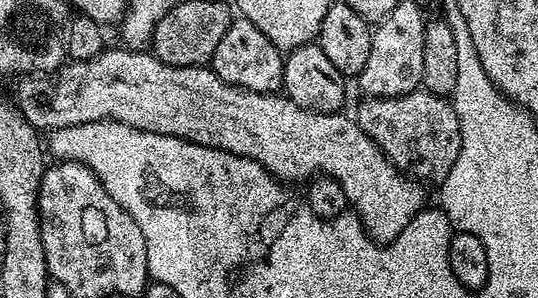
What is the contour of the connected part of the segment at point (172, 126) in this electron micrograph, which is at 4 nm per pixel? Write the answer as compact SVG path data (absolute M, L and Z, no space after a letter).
M121 48L122 50L103 49L101 54L92 56L83 62L67 61L53 72L44 74L35 74L33 76L22 76L17 79L18 82L18 98L16 97L16 105L18 111L29 120L34 129L39 132L49 132L51 130L59 130L60 128L68 128L76 124L86 124L88 122L119 122L120 124L128 124L132 128L140 128L147 130L153 134L163 134L169 138L183 138L192 144L200 144L206 146L210 150L221 150L223 155L233 156L236 158L244 158L249 160L253 165L262 167L263 170L272 175L279 183L294 184L290 182L302 182L315 176L325 176L336 180L340 184L340 188L344 188L344 196L348 203L349 209L358 215L358 219L362 222L362 226L366 229L366 235L373 238L379 244L385 244L396 240L396 236L400 236L400 232L404 232L404 228L413 220L416 215L422 211L427 205L426 194L423 183L405 175L398 167L393 166L389 160L382 154L382 149L378 147L367 134L358 127L357 121L353 117L345 118L342 112L337 113L318 113L314 110L305 110L297 107L292 100L285 96L279 96L277 93L257 94L251 90L242 90L238 86L228 84L224 80L220 80L214 75L213 69L206 66L169 66L164 64L153 53L143 52L142 50L131 50L129 48Z

